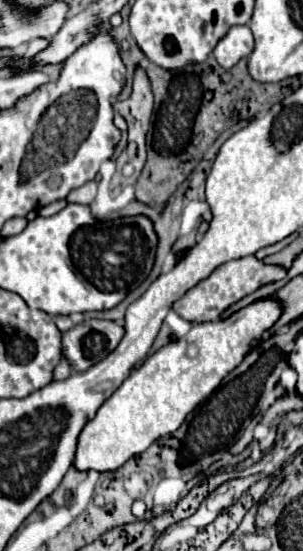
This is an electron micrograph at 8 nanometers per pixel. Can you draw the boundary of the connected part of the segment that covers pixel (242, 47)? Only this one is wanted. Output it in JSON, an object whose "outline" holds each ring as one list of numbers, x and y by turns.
{"outline":[[237,25,231,27,225,39,219,41,213,55,223,69,231,69,239,59,249,57,249,53,253,53,253,45,255,43,251,29,247,25]]}

